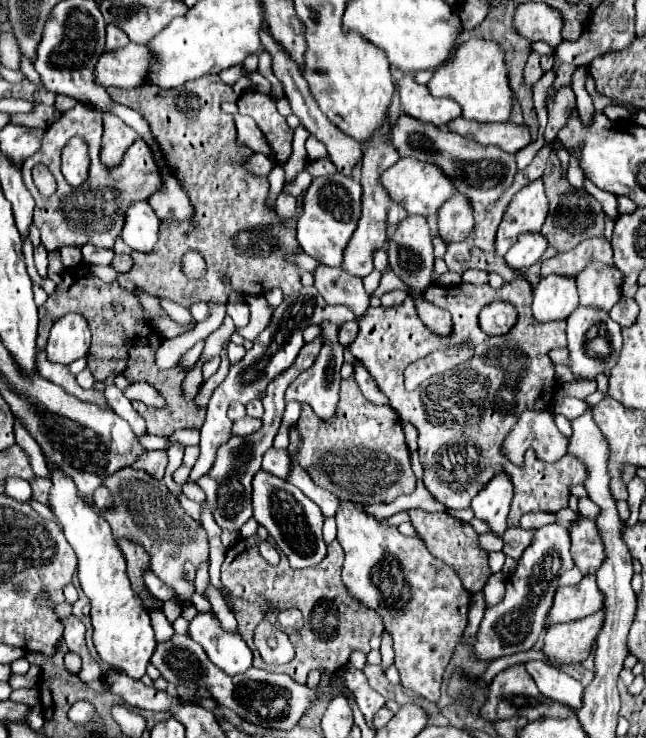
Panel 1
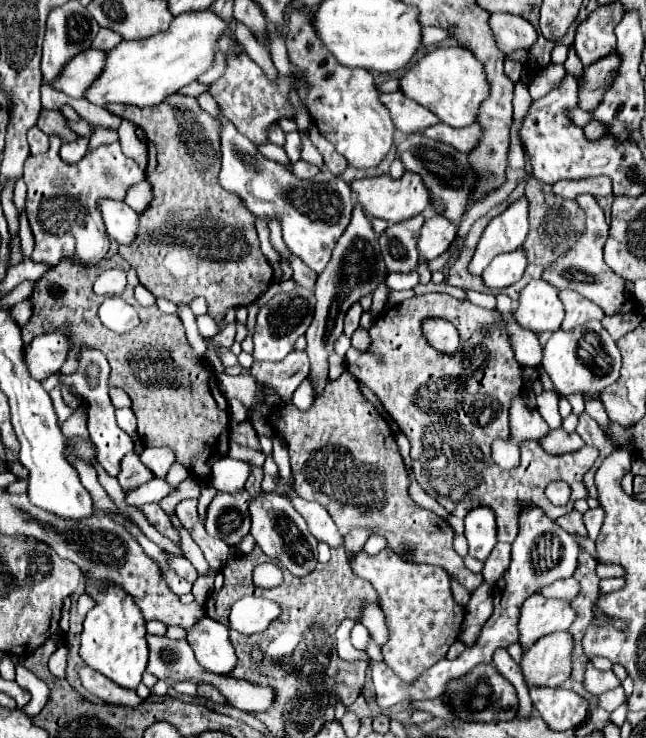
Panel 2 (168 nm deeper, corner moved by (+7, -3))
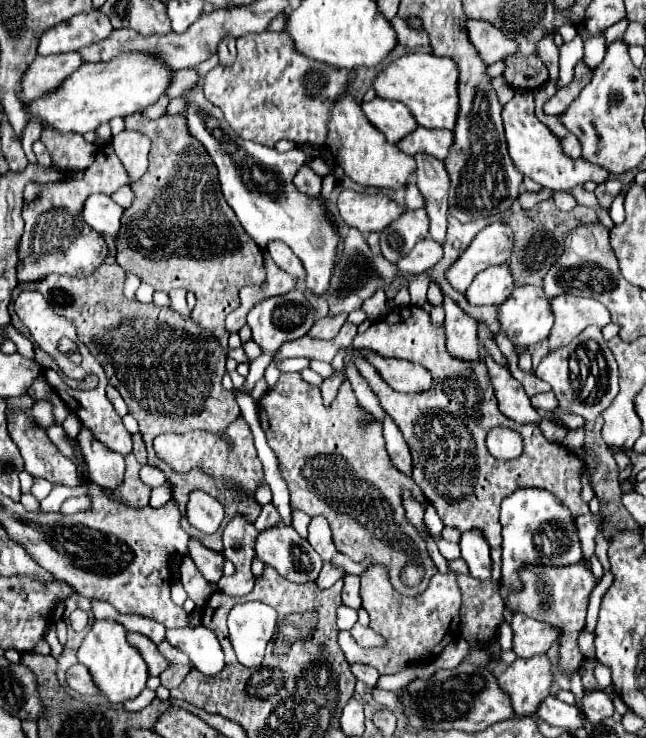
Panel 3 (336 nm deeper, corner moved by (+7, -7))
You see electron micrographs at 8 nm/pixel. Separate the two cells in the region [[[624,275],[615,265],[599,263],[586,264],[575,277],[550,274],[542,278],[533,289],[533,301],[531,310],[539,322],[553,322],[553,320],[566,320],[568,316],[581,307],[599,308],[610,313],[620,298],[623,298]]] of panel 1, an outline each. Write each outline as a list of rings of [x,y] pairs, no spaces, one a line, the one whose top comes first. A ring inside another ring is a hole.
[[[599,261],[586,264],[575,276],[579,305],[610,313],[611,308],[623,298],[623,281],[624,275],[615,265]]]
[[[550,274],[533,289],[531,310],[539,322],[566,320],[579,308],[578,285],[575,277]]]

